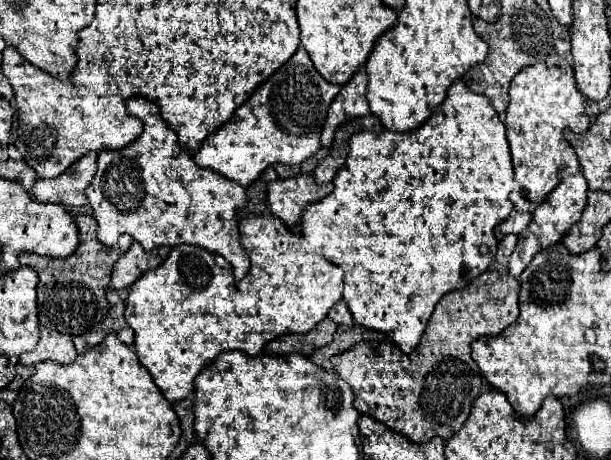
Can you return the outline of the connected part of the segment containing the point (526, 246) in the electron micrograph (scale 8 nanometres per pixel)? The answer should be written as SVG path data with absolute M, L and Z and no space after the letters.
M575 173L571 177L565 177L549 195L547 199L535 209L533 217L531 217L531 223L529 227L525 229L525 233L519 235L519 243L515 247L515 251L511 253L509 257L509 273L513 277L519 277L523 273L523 269L531 263L531 259L547 249L549 245L561 241L561 237L581 219L581 211L585 209L587 205L587 179L583 177L583 173Z

